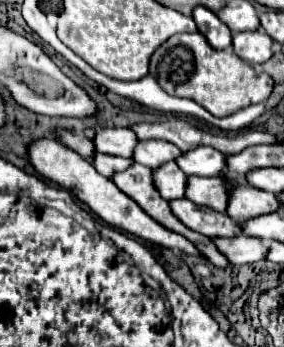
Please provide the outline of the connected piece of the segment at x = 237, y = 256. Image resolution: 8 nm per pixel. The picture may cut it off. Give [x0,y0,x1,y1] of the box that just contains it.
[211,235,267,265]

